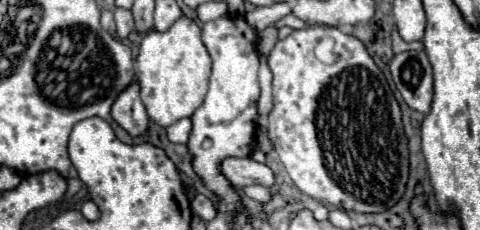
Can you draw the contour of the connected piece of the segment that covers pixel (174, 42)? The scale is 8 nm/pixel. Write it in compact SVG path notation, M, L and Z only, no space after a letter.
M182 16L168 32L150 30L144 34L136 58L136 78L140 82L140 98L148 116L162 128L188 118L204 102L208 90L212 60L200 40L200 26Z

